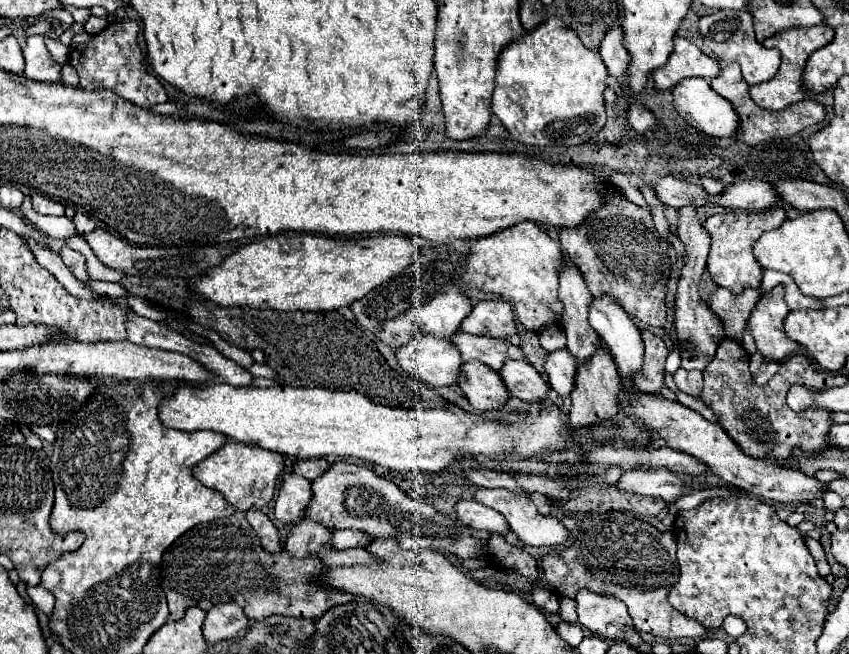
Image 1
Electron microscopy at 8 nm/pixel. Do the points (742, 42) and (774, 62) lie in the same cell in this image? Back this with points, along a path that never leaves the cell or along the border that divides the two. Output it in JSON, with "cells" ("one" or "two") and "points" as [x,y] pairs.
{"cells":"one","points":[[758,55]]}

